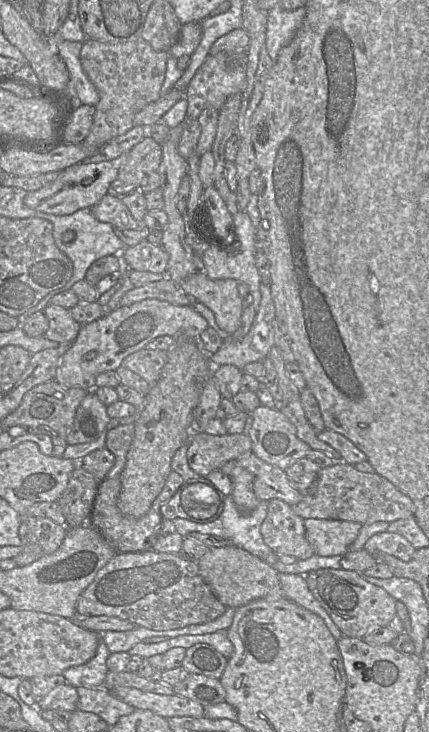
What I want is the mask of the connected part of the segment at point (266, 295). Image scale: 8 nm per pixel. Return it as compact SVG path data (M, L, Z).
M260 284L261 301L250 331L241 340L228 337L219 350L209 355L214 367L230 364L243 370L253 362L262 361L275 347L275 304L270 286Z

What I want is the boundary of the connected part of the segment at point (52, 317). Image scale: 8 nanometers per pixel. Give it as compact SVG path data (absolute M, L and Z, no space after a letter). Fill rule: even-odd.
M49 303L43 313L49 322L48 329L43 336L59 344L73 343L82 325L73 319L70 309Z

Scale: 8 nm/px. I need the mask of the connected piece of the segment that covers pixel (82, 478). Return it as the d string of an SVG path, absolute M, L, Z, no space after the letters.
M80 465L72 472L67 488L57 501L67 528L86 525L99 482Z

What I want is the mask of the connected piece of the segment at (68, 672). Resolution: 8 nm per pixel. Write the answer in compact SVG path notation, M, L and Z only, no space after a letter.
M100 640L96 654L85 664L66 669L62 676L75 688L102 688L105 684L107 666L106 662L110 652L106 644Z

